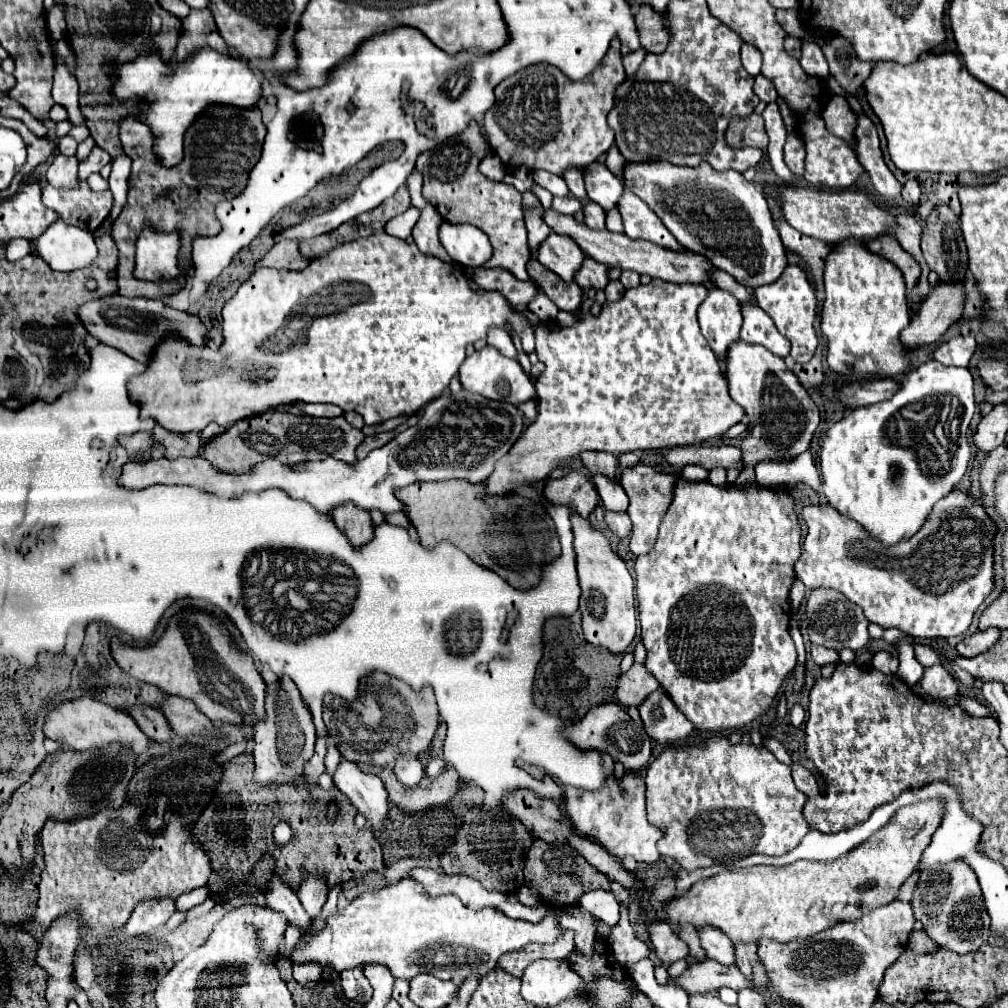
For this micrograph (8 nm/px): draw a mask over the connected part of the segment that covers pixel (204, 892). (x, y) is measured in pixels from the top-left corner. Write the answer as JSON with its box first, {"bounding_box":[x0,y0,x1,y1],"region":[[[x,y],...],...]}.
{"bounding_box":[176,886,210,912],"region":[[[207,886],[199,887],[185,893],[176,899],[176,911],[185,912],[203,903],[209,897],[210,891]]]}

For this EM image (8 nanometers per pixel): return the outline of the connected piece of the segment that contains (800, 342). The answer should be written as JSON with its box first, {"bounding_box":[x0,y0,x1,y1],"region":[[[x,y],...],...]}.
{"bounding_box":[755,264,819,364],"region":[[[789,264],[779,280],[775,280],[767,286],[755,288],[755,298],[757,298],[757,304],[773,318],[773,322],[777,324],[777,330],[791,342],[793,360],[797,364],[809,362],[817,350],[819,338],[813,328],[813,322],[817,316],[817,296],[815,296],[815,288],[813,288],[805,268],[799,264]]]}

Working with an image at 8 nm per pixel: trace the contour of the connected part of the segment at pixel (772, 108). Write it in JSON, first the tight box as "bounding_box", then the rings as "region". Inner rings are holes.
{"bounding_box":[765,102,795,184],"region":[[[777,102],[767,104],[765,112],[765,128],[767,128],[767,136],[769,136],[769,146],[767,146],[767,154],[769,154],[769,162],[773,166],[773,172],[781,178],[781,182],[789,184],[795,180],[795,176],[787,170],[787,166],[783,164],[783,144],[787,138],[787,130],[783,126],[781,114],[779,114],[779,106]]]}

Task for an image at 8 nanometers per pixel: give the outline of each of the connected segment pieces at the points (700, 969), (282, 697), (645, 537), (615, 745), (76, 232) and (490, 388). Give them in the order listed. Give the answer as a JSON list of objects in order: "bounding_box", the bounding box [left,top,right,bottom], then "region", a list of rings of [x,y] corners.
[{"bounding_box":[677,960,755,992],"region":[[[703,960],[699,964],[693,964],[683,972],[683,976],[677,978],[677,982],[689,992],[715,992],[719,988],[731,988],[735,992],[751,988],[755,990],[755,984],[751,978],[743,976],[741,970],[731,964],[731,966],[721,966],[713,960]]]},{"bounding_box":[255,676,315,784],"region":[[[287,676],[279,678],[275,684],[267,684],[265,696],[267,718],[255,726],[255,780],[259,784],[285,784],[303,774],[305,762],[313,756],[315,748],[315,724],[307,704],[301,698],[301,692]]]},{"bounding_box":[621,464,675,556],"region":[[[639,464],[637,468],[631,470],[623,470],[621,476],[621,486],[623,490],[627,490],[629,494],[629,518],[633,522],[633,530],[631,530],[631,540],[629,540],[629,548],[635,556],[647,554],[655,540],[657,540],[657,528],[661,518],[665,516],[669,504],[671,504],[671,496],[673,496],[673,484],[675,484],[675,476],[673,474],[661,474],[657,470],[653,470],[651,466],[643,466]]]},{"bounding_box":[567,704,653,772],"region":[[[601,704],[591,708],[583,720],[567,728],[567,736],[579,748],[585,748],[585,750],[597,748],[601,752],[609,752],[615,760],[623,762],[623,766],[631,772],[637,772],[639,768],[647,766],[653,754],[653,740],[647,736],[643,722],[631,718],[627,710],[617,704]]]},{"bounding_box":[31,220,97,270],"region":[[[59,220],[31,242],[31,254],[41,256],[53,270],[79,270],[97,258],[97,246],[91,232],[73,228]]]},{"bounding_box":[459,346,537,404],"region":[[[485,346],[481,350],[475,350],[471,356],[465,358],[465,362],[459,368],[459,378],[465,390],[477,392],[489,400],[497,400],[497,402],[509,402],[509,404],[519,404],[519,402],[527,402],[527,400],[537,400],[537,392],[535,392],[535,384],[533,380],[523,372],[521,364],[513,358],[503,356],[497,348],[493,346]]]}]

